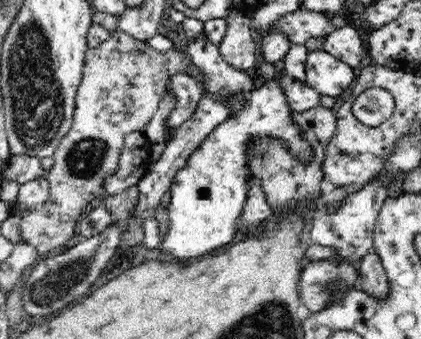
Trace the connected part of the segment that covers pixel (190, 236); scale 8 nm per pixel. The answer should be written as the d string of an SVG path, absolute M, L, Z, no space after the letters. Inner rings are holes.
M275 74L260 88L252 89L238 117L227 117L220 123L188 157L186 165L177 171L170 189L170 226L161 241L164 251L178 259L188 259L206 255L208 251L216 251L216 247L226 247L232 243L238 233L238 221L247 200L247 181L252 176L244 155L249 140L260 136L282 138L296 158L309 160L313 156L310 144L303 140L299 127L291 120L292 109L280 87L280 78L280 74Z

